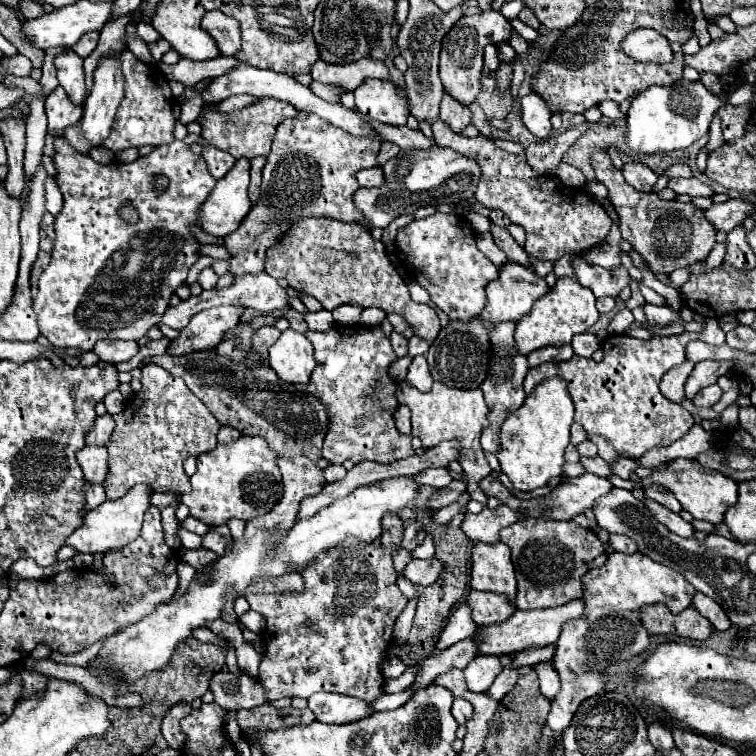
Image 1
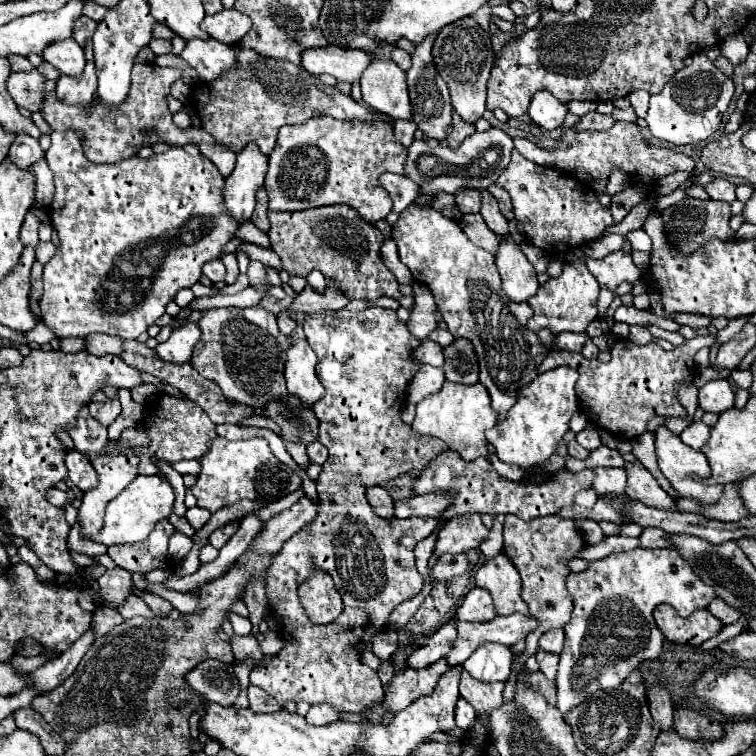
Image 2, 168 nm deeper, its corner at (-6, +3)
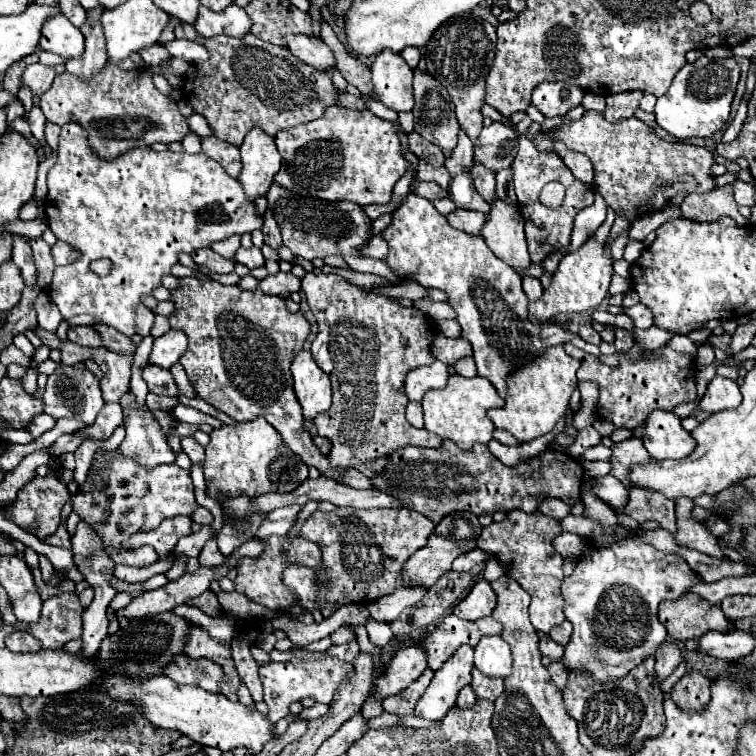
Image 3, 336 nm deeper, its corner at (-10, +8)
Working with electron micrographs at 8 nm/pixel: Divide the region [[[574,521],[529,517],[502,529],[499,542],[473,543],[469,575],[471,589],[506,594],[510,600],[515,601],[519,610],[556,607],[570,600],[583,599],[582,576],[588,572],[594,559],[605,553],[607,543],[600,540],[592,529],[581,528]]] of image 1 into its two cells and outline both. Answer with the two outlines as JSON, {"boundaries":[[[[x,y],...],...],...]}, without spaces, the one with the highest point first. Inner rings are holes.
{"boundaries":[[[[529,517],[500,532],[500,541],[511,551],[517,580],[517,609],[544,609],[583,599],[582,576],[594,559],[605,553],[607,543],[592,529],[581,528],[574,521]]],[[[501,541],[473,543],[470,571],[471,589],[499,592],[515,601],[517,580],[510,547],[506,544]]]]}

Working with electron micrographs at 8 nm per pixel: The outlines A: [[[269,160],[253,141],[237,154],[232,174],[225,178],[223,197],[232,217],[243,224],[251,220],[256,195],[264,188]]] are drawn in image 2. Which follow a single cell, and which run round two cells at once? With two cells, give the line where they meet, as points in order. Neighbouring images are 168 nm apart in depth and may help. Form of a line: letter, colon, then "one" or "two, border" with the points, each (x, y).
A: one

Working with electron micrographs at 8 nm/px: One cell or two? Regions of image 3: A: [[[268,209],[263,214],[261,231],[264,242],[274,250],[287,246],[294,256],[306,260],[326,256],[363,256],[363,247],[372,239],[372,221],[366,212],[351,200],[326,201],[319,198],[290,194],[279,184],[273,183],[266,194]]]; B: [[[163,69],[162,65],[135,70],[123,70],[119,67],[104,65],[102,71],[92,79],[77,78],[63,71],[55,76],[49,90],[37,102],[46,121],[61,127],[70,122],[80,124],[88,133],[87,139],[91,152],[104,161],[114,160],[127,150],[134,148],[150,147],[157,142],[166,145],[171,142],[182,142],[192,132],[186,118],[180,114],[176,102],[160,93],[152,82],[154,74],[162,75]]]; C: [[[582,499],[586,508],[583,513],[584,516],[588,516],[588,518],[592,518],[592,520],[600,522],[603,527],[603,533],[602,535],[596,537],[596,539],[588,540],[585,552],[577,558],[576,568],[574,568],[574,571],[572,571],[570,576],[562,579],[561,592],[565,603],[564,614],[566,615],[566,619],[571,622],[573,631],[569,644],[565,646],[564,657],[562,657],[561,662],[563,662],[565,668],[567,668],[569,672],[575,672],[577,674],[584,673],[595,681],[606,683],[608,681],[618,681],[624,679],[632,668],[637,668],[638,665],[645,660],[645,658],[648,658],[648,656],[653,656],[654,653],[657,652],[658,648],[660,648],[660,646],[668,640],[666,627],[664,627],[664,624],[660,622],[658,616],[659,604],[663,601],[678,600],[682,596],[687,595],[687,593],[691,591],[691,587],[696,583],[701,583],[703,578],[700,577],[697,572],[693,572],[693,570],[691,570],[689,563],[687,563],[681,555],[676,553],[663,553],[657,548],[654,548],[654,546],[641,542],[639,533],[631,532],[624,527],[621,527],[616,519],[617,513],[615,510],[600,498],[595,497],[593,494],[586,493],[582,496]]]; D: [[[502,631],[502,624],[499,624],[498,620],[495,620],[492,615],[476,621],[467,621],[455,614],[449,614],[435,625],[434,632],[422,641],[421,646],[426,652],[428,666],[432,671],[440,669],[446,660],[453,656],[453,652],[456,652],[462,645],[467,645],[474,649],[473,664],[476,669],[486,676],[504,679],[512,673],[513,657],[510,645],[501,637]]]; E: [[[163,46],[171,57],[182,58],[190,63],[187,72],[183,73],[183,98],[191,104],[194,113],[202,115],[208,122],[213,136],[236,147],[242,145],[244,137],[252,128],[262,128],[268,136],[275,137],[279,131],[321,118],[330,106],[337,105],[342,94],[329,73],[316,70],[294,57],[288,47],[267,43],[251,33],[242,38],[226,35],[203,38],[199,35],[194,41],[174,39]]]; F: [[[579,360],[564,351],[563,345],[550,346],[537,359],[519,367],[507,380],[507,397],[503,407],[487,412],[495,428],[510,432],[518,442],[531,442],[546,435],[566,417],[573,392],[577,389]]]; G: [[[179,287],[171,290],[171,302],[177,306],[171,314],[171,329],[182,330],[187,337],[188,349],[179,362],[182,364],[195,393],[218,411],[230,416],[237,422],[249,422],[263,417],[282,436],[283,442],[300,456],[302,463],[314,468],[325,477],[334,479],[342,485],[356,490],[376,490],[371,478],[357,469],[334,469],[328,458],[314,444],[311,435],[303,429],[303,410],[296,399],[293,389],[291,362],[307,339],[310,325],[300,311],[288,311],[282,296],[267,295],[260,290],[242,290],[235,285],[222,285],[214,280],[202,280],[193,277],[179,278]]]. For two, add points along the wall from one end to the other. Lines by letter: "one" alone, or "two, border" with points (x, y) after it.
A: two, border (268, 209), (272, 212), (279, 228), (283, 244)
B: one
C: one
D: two, border (500, 635), (486, 635), (473, 648)
E: two, border (195, 40), (198, 40), (206, 48), (209, 55), (205, 60), (190, 63)
F: one
G: one

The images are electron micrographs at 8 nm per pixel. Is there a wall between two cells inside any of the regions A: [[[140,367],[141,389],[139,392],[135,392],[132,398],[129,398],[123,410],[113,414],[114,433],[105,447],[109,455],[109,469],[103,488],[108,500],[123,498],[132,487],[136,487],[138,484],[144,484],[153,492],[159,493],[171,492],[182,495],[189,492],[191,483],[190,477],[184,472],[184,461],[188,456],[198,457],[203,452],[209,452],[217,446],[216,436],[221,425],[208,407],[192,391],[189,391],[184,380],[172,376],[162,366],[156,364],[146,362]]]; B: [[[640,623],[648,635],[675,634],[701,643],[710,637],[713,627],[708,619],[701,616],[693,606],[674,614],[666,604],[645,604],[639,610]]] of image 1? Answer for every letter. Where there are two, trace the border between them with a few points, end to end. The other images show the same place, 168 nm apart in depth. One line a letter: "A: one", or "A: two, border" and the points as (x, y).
A: one
B: one

